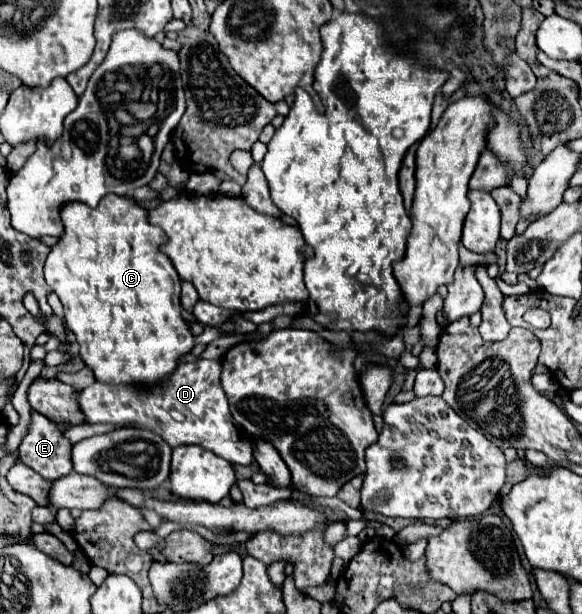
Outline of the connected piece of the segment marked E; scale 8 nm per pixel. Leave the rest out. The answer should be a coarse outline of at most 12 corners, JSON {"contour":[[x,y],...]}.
{"contour":[[41,412],[19,460],[57,480],[73,470],[71,442]]}

